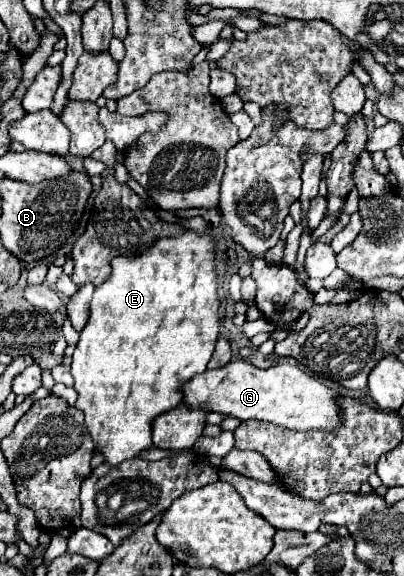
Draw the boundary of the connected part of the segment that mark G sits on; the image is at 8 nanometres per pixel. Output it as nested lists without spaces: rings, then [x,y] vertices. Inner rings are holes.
[[[231,361],[221,369],[207,369],[185,383],[185,403],[193,409],[207,409],[237,417],[241,421],[261,419],[295,431],[335,431],[341,425],[341,395],[321,381],[305,375],[295,365],[257,369],[247,361]]]

